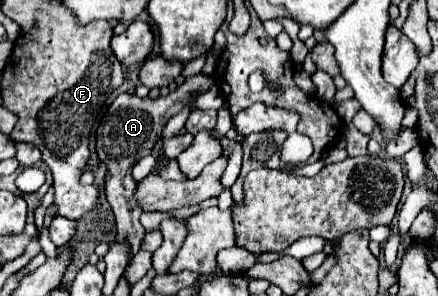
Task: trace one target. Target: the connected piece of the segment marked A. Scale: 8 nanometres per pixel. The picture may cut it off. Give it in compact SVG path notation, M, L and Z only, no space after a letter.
M194 75L194 77L188 77L180 87L176 87L174 91L170 91L168 95L160 95L156 99L140 99L136 95L126 95L126 93L120 93L114 103L110 105L106 117L102 119L100 127L96 129L96 153L98 153L98 159L100 163L106 165L106 177L104 177L104 195L106 195L106 201L108 205L112 207L112 213L116 217L116 229L118 231L126 231L130 237L130 247L134 249L134 253L140 249L140 241L144 237L144 227L142 223L138 221L140 219L140 205L134 197L136 193L136 181L132 179L132 167L146 155L152 153L156 141L162 139L162 131L168 123L168 119L172 115L176 115L190 99L190 95L194 91L208 91L210 87L214 85L214 79L212 77L206 77L206 75Z

